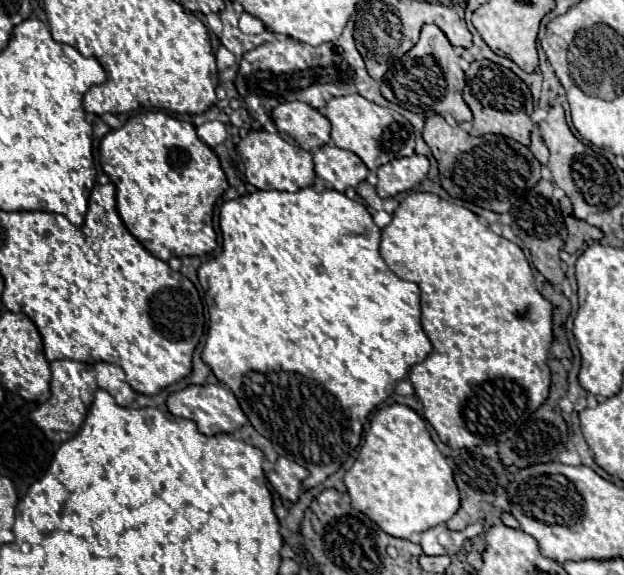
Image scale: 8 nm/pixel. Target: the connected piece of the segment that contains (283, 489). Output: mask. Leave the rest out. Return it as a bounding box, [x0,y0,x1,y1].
[268,458,308,502]

